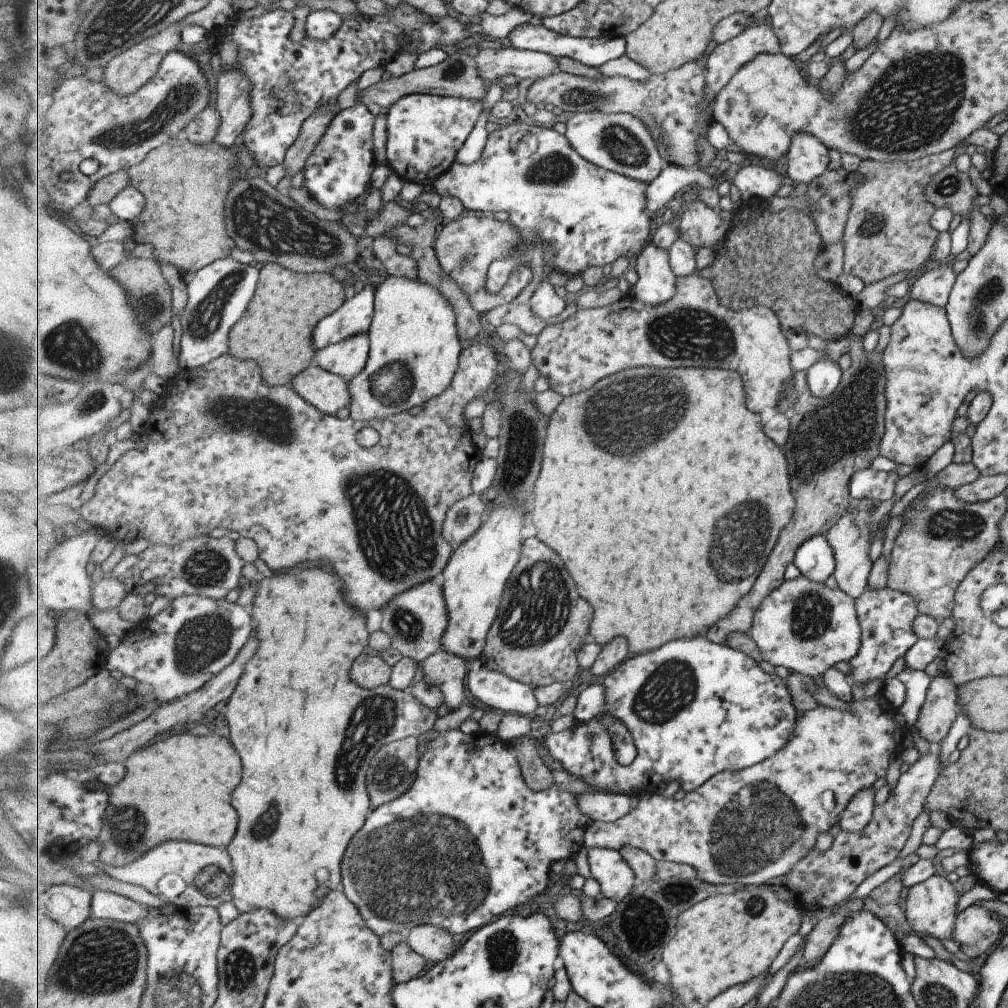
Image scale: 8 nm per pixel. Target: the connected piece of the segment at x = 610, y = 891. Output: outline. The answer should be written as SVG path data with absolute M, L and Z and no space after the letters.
M593 847L587 852L591 876L601 883L604 895L619 904L638 882L635 870L621 851L610 847Z

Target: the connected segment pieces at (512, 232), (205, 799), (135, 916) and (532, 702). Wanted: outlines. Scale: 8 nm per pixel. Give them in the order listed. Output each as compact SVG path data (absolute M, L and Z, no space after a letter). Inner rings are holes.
M467 216L445 225L435 242L442 269L464 290L479 314L490 313L497 306L506 305L517 298L533 280L533 268L529 261L515 269L503 290L491 294L488 290L490 266L495 261L511 257L524 244L524 232L511 221L499 221L492 216Z
M177 734L169 736L167 740L161 740L153 745L141 749L141 752L133 754L126 762L126 777L113 788L110 789L110 806L103 821L103 830L98 842L103 846L99 855L104 866L121 867L142 856L147 855L153 849L171 841L189 841L212 847L228 847L239 824L237 810L231 804L233 792L239 788L243 782L243 764L239 752L233 748L231 738L221 738L219 734L209 734L209 736L193 736L193 734ZM175 790L177 796L173 798L171 794L167 796L157 796L161 792Z
M97 891L93 895L94 902L90 919L139 923L149 917L152 912L151 907L110 891Z
M477 659L471 664L467 684L471 695L497 710L524 715L541 713L532 686L493 671Z

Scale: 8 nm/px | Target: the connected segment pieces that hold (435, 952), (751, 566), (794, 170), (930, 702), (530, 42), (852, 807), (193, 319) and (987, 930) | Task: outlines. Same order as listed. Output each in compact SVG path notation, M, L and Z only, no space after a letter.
M417 925L410 935L406 936L406 941L419 954L435 963L442 963L455 952L453 935L437 925Z
M633 367L602 378L589 390L564 397L550 416L542 471L531 498L529 521L543 542L563 554L567 568L575 574L575 582L579 582L579 592L595 606L595 622L591 622L590 636L600 645L605 646L617 636L627 636L631 642L630 652L640 655L677 638L693 638L701 626L713 627L715 622L729 616L738 602L754 588L784 526L794 517L796 496L792 482L789 482L787 458L765 434L761 414L747 408L749 403L745 394L741 375L731 369Z
M799 131L793 135L787 157L786 175L789 180L798 183L815 180L826 172L829 162L826 146L807 131Z
M945 676L930 677L914 727L931 745L938 745L955 722L956 687Z
M525 24L518 26L509 37L513 46L518 49L531 49L537 52L546 52L547 54L555 55L556 57L563 57L573 59L574 61L582 62L583 64L598 67L603 66L609 60L621 58L626 54L626 38L600 38L592 39L589 37L572 37L561 34L556 30L551 30L545 25L526 26Z
M871 786L854 794L837 820L841 829L847 832L860 831L869 822L874 809L873 794Z
M227 257L183 278L188 300L181 315L182 335L177 359L179 370L190 371L209 364L229 350L229 332L242 319L255 296L260 269Z
M969 905L954 918L950 938L970 959L983 954L1002 934L1001 919L984 907Z

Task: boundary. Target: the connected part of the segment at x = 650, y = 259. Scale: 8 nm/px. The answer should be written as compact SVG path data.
M650 239L643 247L641 254L635 258L635 261L635 271L638 275L638 281L634 285L631 294L635 298L652 305L667 302L675 294L678 282L678 276L673 272L670 263L670 249L668 251Z

